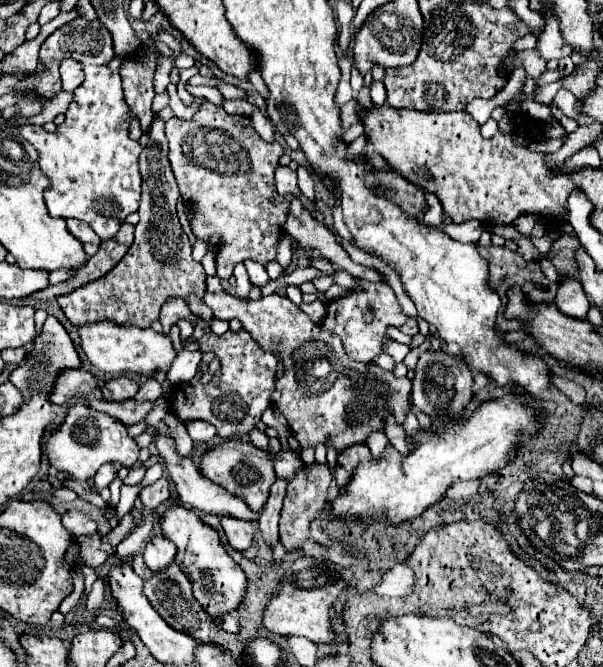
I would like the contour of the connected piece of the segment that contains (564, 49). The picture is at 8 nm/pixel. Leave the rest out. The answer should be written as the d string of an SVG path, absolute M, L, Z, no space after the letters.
M547 5L543 13L547 17L547 27L539 35L537 49L547 61L557 61L561 57L571 55L571 47L565 43L565 39L561 39L561 27L557 27L557 15L553 15L553 7Z

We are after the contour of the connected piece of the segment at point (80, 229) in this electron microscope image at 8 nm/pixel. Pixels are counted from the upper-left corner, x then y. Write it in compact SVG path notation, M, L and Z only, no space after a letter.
M67 219L67 229L69 229L69 233L75 237L75 239L79 239L81 243L101 243L101 239L99 239L99 235L87 225L87 223L83 223L83 221L77 221L77 219Z

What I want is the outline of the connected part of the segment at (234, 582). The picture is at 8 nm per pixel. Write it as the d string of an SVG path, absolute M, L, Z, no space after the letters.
M169 503L167 509L161 513L161 531L177 545L175 561L189 575L193 595L203 605L203 609L211 617L217 617L223 611L225 613L235 611L243 601L247 589L247 577L241 571L241 567L227 555L225 547L219 541L217 531L211 529L207 523L203 523L191 509L185 509L175 503Z

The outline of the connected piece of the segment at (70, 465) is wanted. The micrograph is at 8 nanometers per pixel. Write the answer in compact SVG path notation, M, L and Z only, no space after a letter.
M81 401L69 405L63 423L57 427L57 431L51 433L45 449L47 449L49 465L53 465L57 471L69 473L77 481L91 479L103 463L109 461L133 463L139 457L139 447L135 439L127 435L123 423L119 423L117 419L105 413L93 411L91 407L85 407Z

